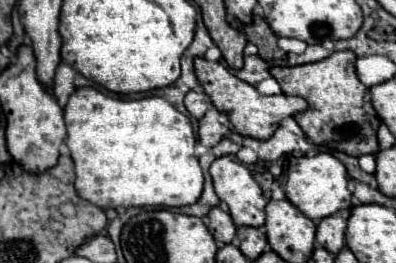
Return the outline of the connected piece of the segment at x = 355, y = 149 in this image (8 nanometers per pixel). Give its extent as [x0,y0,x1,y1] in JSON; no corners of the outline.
[270,50,380,156]

